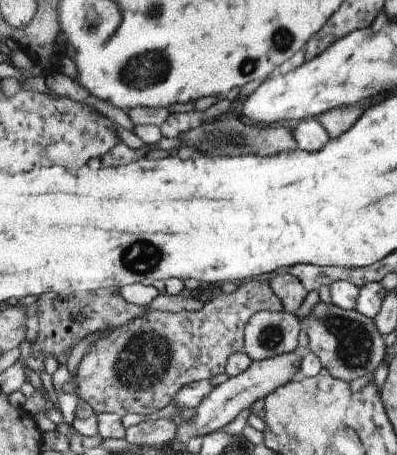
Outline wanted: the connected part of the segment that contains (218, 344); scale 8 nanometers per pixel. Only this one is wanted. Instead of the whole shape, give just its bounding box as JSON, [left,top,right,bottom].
[74,277,284,417]

